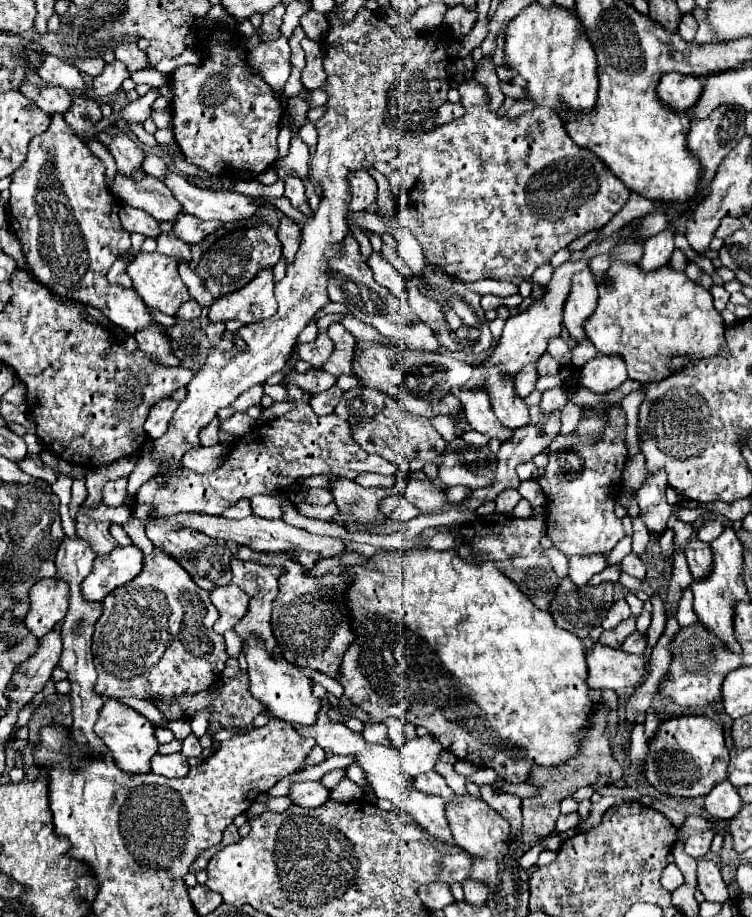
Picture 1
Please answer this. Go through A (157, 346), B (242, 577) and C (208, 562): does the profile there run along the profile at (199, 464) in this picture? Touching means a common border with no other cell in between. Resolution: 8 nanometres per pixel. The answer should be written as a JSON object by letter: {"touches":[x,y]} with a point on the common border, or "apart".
{"A":"apart","B":"apart","C":"apart"}

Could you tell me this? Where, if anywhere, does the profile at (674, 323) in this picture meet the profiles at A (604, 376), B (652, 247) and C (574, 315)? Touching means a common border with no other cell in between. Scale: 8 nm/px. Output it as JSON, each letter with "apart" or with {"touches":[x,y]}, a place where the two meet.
{"A":{"touches":[621,358]},"B":{"touches":[653,271]},"C":{"touches":[593,311]}}

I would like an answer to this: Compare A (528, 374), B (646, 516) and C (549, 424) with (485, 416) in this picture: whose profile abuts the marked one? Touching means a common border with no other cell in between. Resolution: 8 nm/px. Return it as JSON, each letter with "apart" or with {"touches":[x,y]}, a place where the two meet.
{"A":"apart","B":"apart","C":{"touches":[510,440]}}

